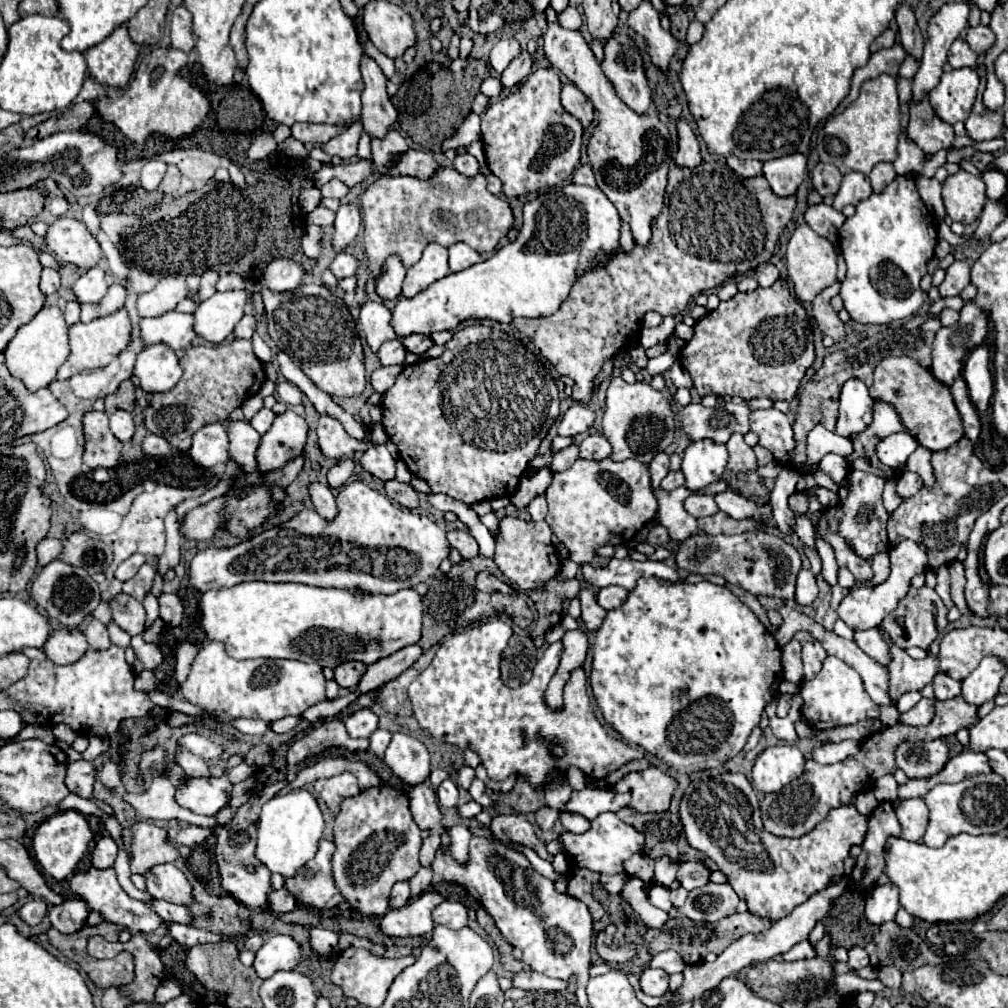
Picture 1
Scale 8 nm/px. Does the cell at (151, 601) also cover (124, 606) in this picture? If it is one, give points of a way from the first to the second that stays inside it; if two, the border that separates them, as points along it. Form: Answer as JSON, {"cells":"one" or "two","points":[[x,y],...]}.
{"cells":"two","points":[[142,603],[144,609],[146,610],[145,630]]}

